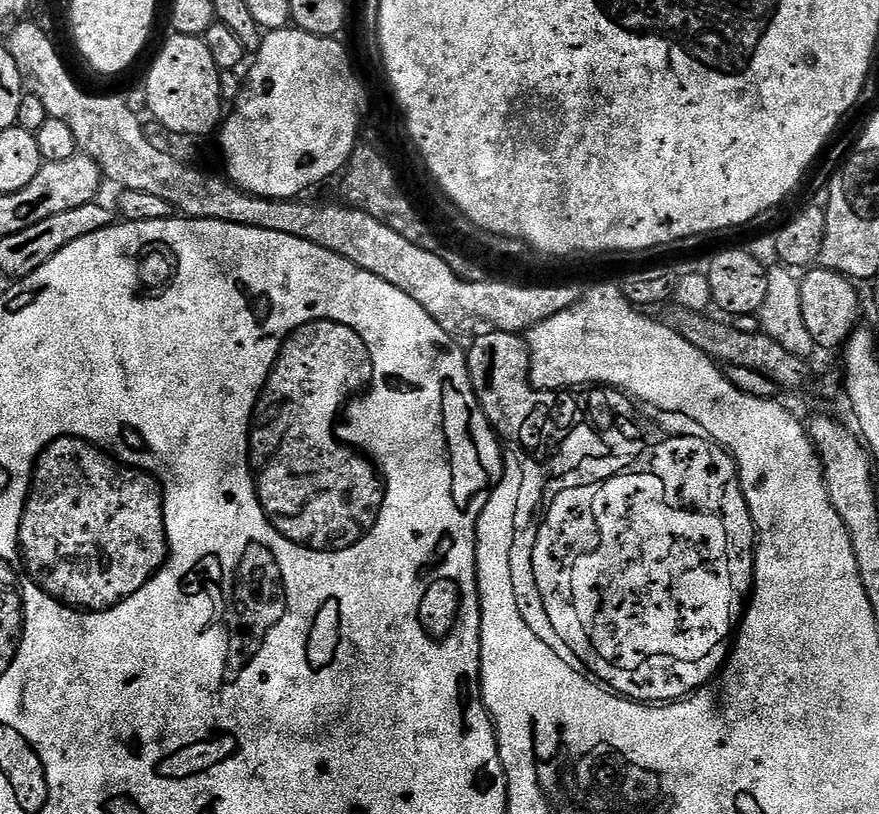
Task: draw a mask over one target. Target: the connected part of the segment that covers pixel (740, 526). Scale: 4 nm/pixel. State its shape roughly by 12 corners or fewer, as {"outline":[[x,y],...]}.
{"outline":[[672,440],[558,494],[536,575],[632,696],[721,671],[746,498]]}

